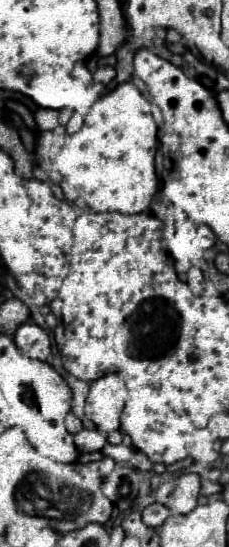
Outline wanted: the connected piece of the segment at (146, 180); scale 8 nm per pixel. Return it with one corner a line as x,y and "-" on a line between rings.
125,81
93,103
89,113
85,115
83,129
73,133
61,147
61,153
57,157
57,169
63,181
73,185
83,197
83,201
95,213
119,211
125,215
133,215
143,213
157,191
155,153
157,153
157,125
151,117
151,105
135,85

